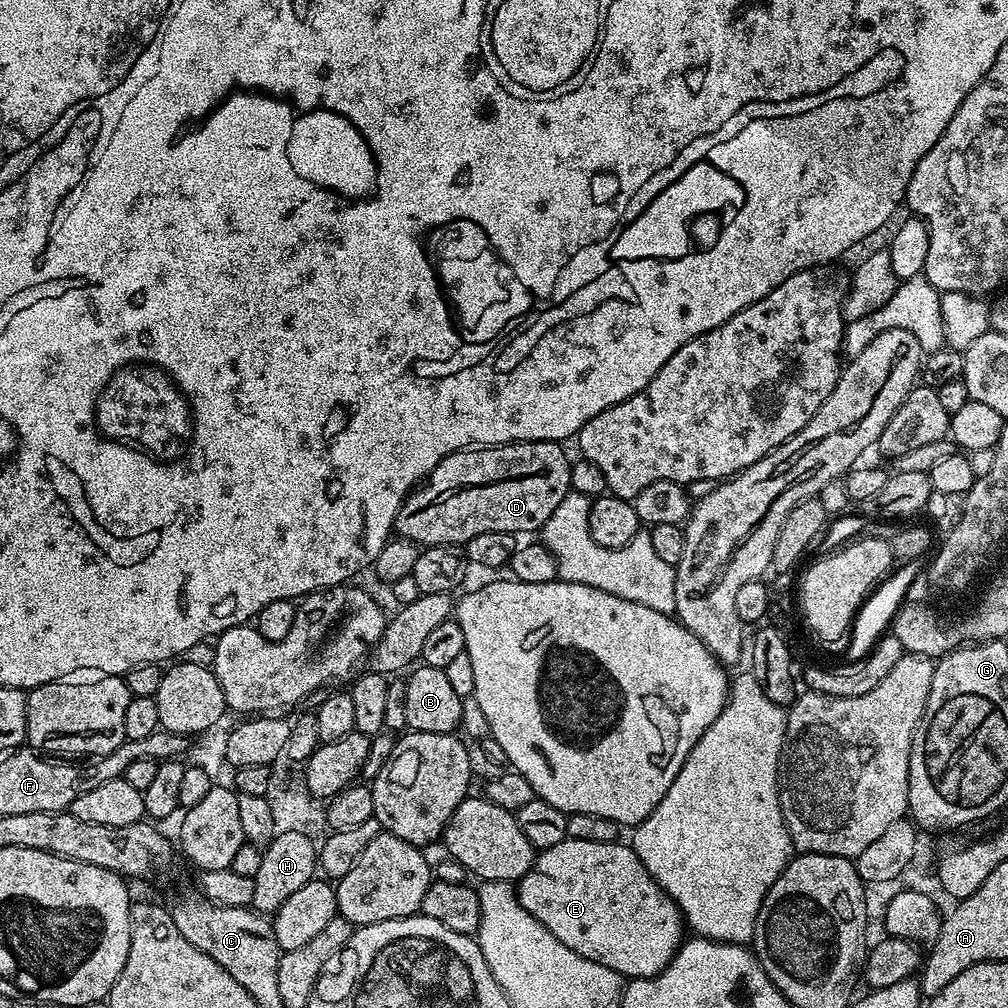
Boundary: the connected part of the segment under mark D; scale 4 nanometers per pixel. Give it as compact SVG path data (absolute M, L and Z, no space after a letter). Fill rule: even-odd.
M519 440L517 444L508 444L508 450L498 454L500 458L534 458L536 472L510 472L510 486L500 484L496 488L490 488L490 496L452 496L448 502L438 502L442 496L442 474L434 474L434 482L430 482L434 488L428 488L426 492L418 494L416 498L410 498L410 502L404 502L406 510L398 510L394 532L397 537L405 540L413 540L424 548L433 548L436 544L449 546L463 546L470 538L478 534L486 534L493 530L499 532L532 532L543 528L546 518L554 514L558 502L566 498L572 483L570 482L570 470L572 469L570 458L564 452L563 443L554 440ZM524 476L526 482L522 484L518 478ZM468 500L486 502L488 506L468 506Z

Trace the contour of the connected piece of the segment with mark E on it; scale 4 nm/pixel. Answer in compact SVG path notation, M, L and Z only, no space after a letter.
M566 839L558 842L558 846L543 849L532 863L532 869L518 881L516 896L520 899L520 905L530 914L534 914L534 918L538 918L538 922L542 922L542 926L546 926L546 930L550 930L550 934L554 934L554 938L558 938L558 942L562 942L562 946L570 946L570 950L574 950L574 954L582 954L582 958L590 958L590 962L598 962L602 966L614 970L622 978L657 976L672 961L686 936L686 925L680 914L680 907L660 889L658 882L654 882L654 878L646 870L646 866L642 866L636 851L623 842L607 844L606 842L582 842Z

